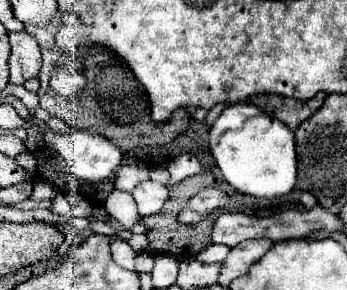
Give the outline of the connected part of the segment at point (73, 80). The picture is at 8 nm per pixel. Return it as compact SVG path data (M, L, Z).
M55 70L53 76L51 76L51 80L49 80L49 84L51 84L51 88L53 88L59 96L69 98L69 96L79 94L79 92L83 90L83 86L85 86L85 76L83 76L81 72L69 74L69 72L65 72L65 70Z

